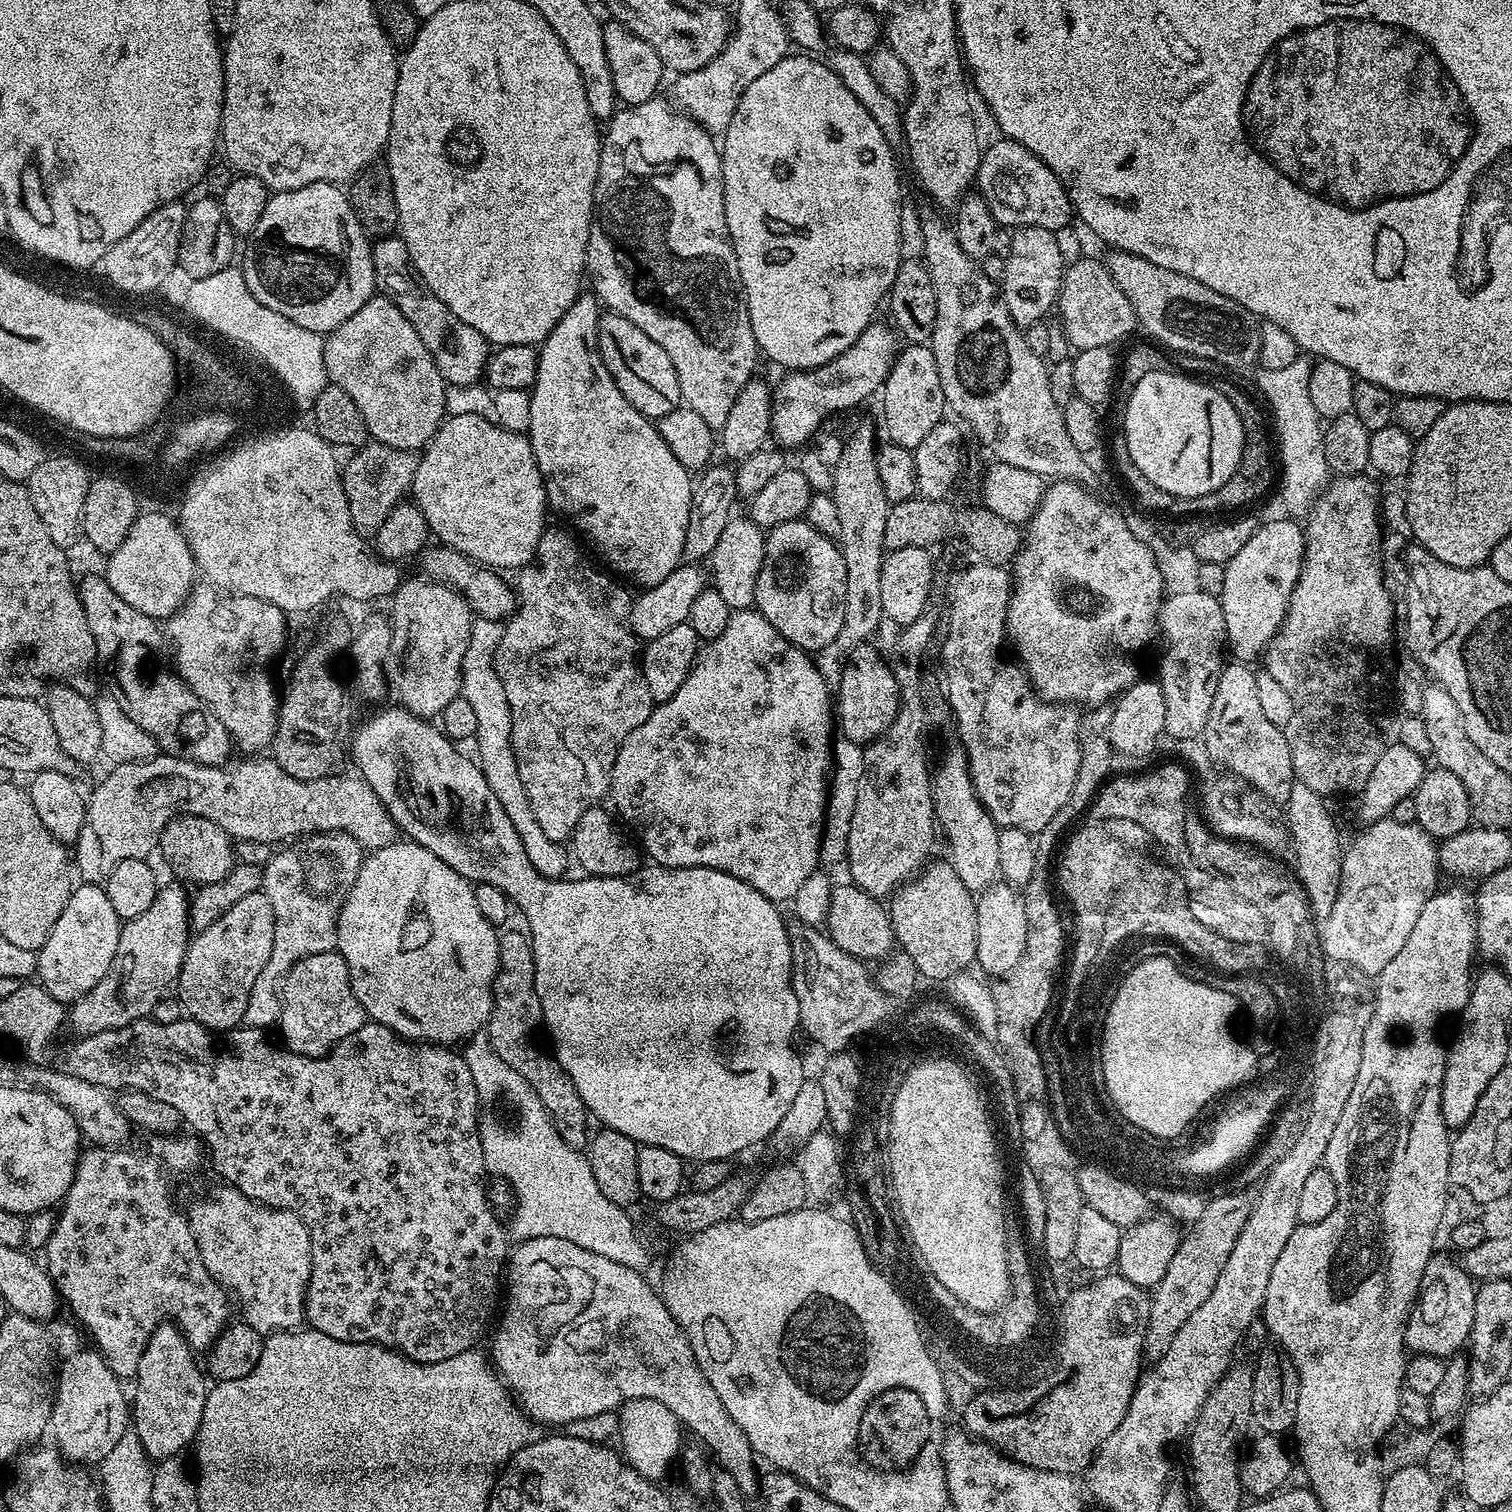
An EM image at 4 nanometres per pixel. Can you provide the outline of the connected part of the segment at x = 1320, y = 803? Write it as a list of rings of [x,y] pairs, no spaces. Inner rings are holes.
[[[1297,780],[1293,781],[1290,794],[1284,801],[1290,850],[1292,848],[1296,860],[1297,870],[1294,870],[1294,874],[1308,897],[1313,917],[1322,922],[1330,916],[1338,894],[1344,849],[1325,804],[1327,803],[1322,796]]]

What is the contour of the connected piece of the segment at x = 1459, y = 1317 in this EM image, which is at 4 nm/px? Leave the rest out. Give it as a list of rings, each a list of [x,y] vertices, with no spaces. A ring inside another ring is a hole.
[[[1434,1254],[1428,1259],[1420,1279],[1420,1291],[1416,1293],[1416,1303],[1412,1305],[1408,1325],[1404,1328],[1407,1351],[1441,1358],[1457,1355],[1469,1343],[1472,1334],[1476,1290],[1473,1277],[1457,1261],[1455,1264],[1450,1257],[1440,1254]]]

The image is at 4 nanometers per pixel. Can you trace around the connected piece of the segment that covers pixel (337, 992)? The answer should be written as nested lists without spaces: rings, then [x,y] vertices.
[[[339,951],[310,954],[310,958],[302,958],[292,967],[284,983],[284,1009],[278,1031],[284,1035],[283,1043],[293,1052],[303,1056],[325,1055],[326,1050],[333,1048],[342,1038],[354,1034],[354,1030],[358,1030],[365,1022],[366,1013],[352,989],[348,963]]]

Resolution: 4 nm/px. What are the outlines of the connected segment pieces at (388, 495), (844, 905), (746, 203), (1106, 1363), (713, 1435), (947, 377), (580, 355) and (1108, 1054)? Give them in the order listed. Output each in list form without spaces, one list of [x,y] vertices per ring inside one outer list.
[[[365,443],[364,447],[357,448],[342,468],[344,493],[346,502],[350,506],[350,518],[354,522],[354,530],[365,538],[375,537],[378,530],[390,518],[390,510],[401,503],[409,495],[414,474],[420,465],[420,456],[416,452],[398,450],[394,446]]]
[[[837,883],[832,889],[830,910],[826,921],[826,934],[842,951],[857,960],[880,962],[893,951],[896,935],[892,929],[892,918],[887,907],[884,908],[877,897],[866,894],[857,884]]]
[[[795,54],[783,56],[778,62],[778,66],[770,66],[770,70],[766,70],[766,74],[762,74],[759,78],[754,78],[754,82],[750,82],[750,86],[746,86],[746,90],[738,102],[738,110],[734,110],[734,118],[730,118],[730,126],[722,133],[722,155],[720,158],[720,165],[724,171],[724,209],[726,210],[726,226],[730,234],[730,242],[734,246],[734,254],[738,258],[740,287],[744,289],[744,303],[748,305],[748,317],[750,318],[750,326],[754,330],[756,347],[763,355],[765,352],[774,363],[781,364],[784,370],[817,368],[826,362],[830,362],[838,354],[845,352],[862,334],[862,330],[866,330],[869,324],[873,323],[875,316],[872,315],[875,314],[876,307],[878,307],[879,304],[881,307],[881,305],[885,303],[888,291],[892,289],[894,274],[898,274],[898,266],[902,259],[902,253],[900,253],[900,172],[896,169],[895,158],[892,157],[892,152],[894,152],[893,145],[886,142],[882,130],[878,130],[878,122],[874,122],[874,118],[870,118],[870,114],[864,109],[862,102],[858,102],[858,98],[854,98],[854,94],[850,94],[850,90],[846,90],[842,78],[838,78],[838,74],[835,70],[829,68],[823,59],[813,58],[808,54],[796,55],[800,56],[795,56]]]
[[[1100,1274],[1081,1288],[1080,1285],[1073,1287],[1068,1297],[1068,1308],[1064,1308],[1064,1372],[1060,1372],[1060,1376],[1068,1376],[1068,1380],[1064,1380],[1048,1400],[1040,1400],[1032,1412],[1024,1412],[1024,1416],[1016,1416],[1016,1420],[1012,1420],[1012,1404],[1008,1404],[1004,1412],[996,1412],[996,1408],[984,1404],[984,1396],[980,1396],[980,1400],[968,1408],[968,1424],[972,1424],[968,1435],[1031,1468],[1065,1474],[1083,1473],[1096,1457],[1102,1442],[1106,1442],[1106,1438],[1118,1430],[1118,1422],[1126,1418],[1126,1410],[1136,1385],[1140,1383],[1140,1363],[1146,1360],[1144,1335],[1148,1333],[1151,1305],[1145,1289],[1119,1274]]]
[[[551,1236],[550,1238],[530,1238],[529,1240],[519,1241],[511,1249],[506,1261],[506,1295],[502,1300],[504,1317],[501,1318],[500,1329],[497,1330],[496,1337],[492,1340],[492,1352],[490,1351],[492,1367],[500,1373],[500,1378],[504,1381],[504,1385],[508,1387],[509,1392],[514,1394],[525,1414],[541,1426],[547,1426],[547,1424],[566,1426],[575,1420],[594,1418],[594,1414],[619,1409],[622,1401],[625,1400],[646,1398],[654,1402],[662,1402],[662,1406],[666,1410],[670,1410],[670,1414],[674,1414],[685,1429],[692,1428],[691,1435],[703,1441],[703,1445],[710,1453],[711,1459],[721,1469],[728,1471],[733,1476],[741,1496],[744,1498],[755,1497],[760,1491],[762,1476],[759,1471],[756,1473],[758,1460],[750,1446],[750,1438],[746,1438],[746,1434],[742,1434],[742,1426],[738,1426],[738,1422],[734,1422],[734,1418],[730,1418],[726,1406],[722,1406],[722,1398],[718,1398],[718,1393],[715,1392],[714,1386],[710,1386],[710,1382],[706,1382],[706,1374],[702,1374],[702,1370],[694,1358],[694,1350],[690,1350],[690,1342],[664,1304],[663,1296],[660,1295],[655,1287],[651,1288],[644,1281],[644,1278],[646,1278],[644,1272],[635,1272],[630,1270],[630,1266],[621,1266],[618,1262],[610,1262],[610,1258],[602,1258],[602,1254],[594,1254],[594,1250],[582,1250],[582,1246],[578,1246],[566,1238],[554,1238]]]
[[[940,216],[922,217],[920,236],[924,239],[922,259],[930,270],[930,282],[934,282],[934,298],[938,302],[930,347],[934,362],[938,362],[938,378],[942,378],[945,405],[951,411],[953,408],[965,425],[968,423],[972,427],[973,434],[993,452],[996,460],[1045,478],[1091,485],[1092,468],[1084,461],[1087,460],[1085,453],[1070,442],[1070,434],[1066,434],[1064,409],[1050,395],[1049,365],[1045,357],[1030,350],[1022,329],[1010,318],[1010,310],[1006,310],[997,281],[986,278],[979,263],[962,250],[949,221],[947,224]]]
[[[581,294],[570,306],[570,310],[566,310],[566,314],[562,314],[558,326],[554,326],[554,330],[550,330],[550,334],[544,339],[543,344],[539,345],[536,381],[533,382],[530,389],[530,426],[526,435],[528,441],[532,443],[534,458],[538,462],[538,470],[542,474],[542,482],[546,486],[549,509],[555,515],[557,512],[558,515],[565,516],[573,524],[571,527],[585,541],[588,539],[608,559],[607,567],[613,573],[621,572],[621,574],[616,574],[623,577],[625,581],[633,580],[634,583],[640,584],[641,589],[653,588],[658,586],[658,582],[670,578],[672,571],[679,568],[684,559],[686,526],[690,522],[690,502],[692,501],[694,480],[688,469],[682,466],[682,462],[678,462],[678,458],[674,458],[674,450],[670,450],[670,446],[666,446],[659,427],[648,417],[643,416],[641,412],[634,410],[634,406],[630,406],[630,402],[626,402],[626,398],[622,398],[622,390],[618,390],[614,378],[610,378],[610,370],[606,370],[606,362],[602,362],[602,354],[598,350],[596,341],[601,315],[602,305],[599,299],[592,294]]]
[[[1154,960],[1146,964],[1143,962],[1142,967],[1136,967],[1136,972],[1128,977],[1127,984],[1121,989],[1112,1014],[1108,1020],[1107,1037],[1100,1040],[1100,1061],[1102,1062],[1102,1070],[1104,1071],[1104,1085],[1108,1091],[1108,1098],[1112,1101],[1112,1105],[1120,1111],[1122,1118],[1126,1118],[1130,1122],[1134,1122],[1134,1126],[1138,1126],[1142,1130],[1146,1130],[1152,1135],[1156,1135],[1163,1142],[1168,1142],[1175,1136],[1183,1137],[1189,1131],[1190,1125],[1201,1115],[1200,1112],[1219,1092],[1233,1089],[1236,1085],[1232,1078],[1228,1078],[1226,1072],[1226,1050],[1228,1044],[1224,1040],[1226,1032],[1234,1032],[1234,1030],[1224,1030],[1225,1024],[1218,1026],[1218,990],[1214,990],[1214,986],[1206,988],[1200,987],[1199,984],[1192,984],[1191,981],[1184,980],[1179,972],[1176,972],[1172,965],[1167,964],[1164,960]]]

